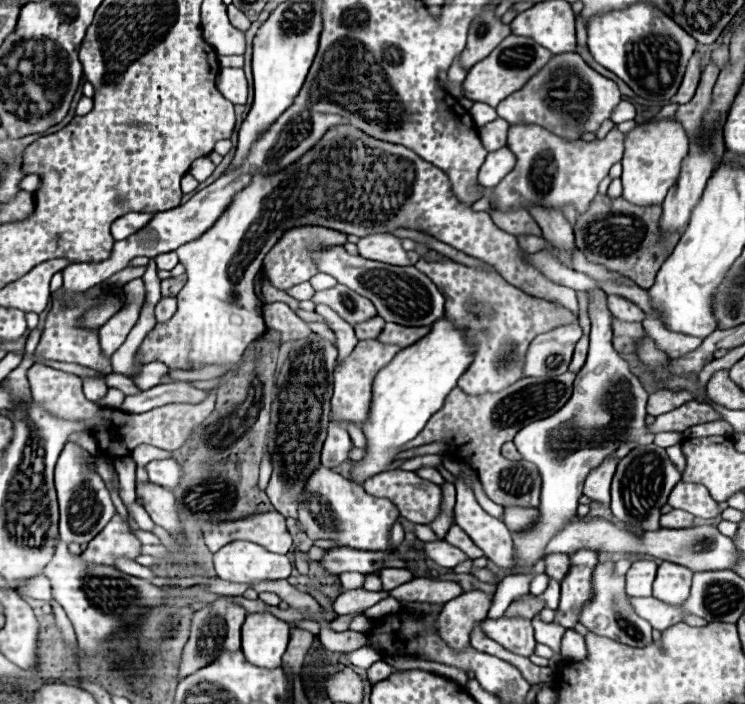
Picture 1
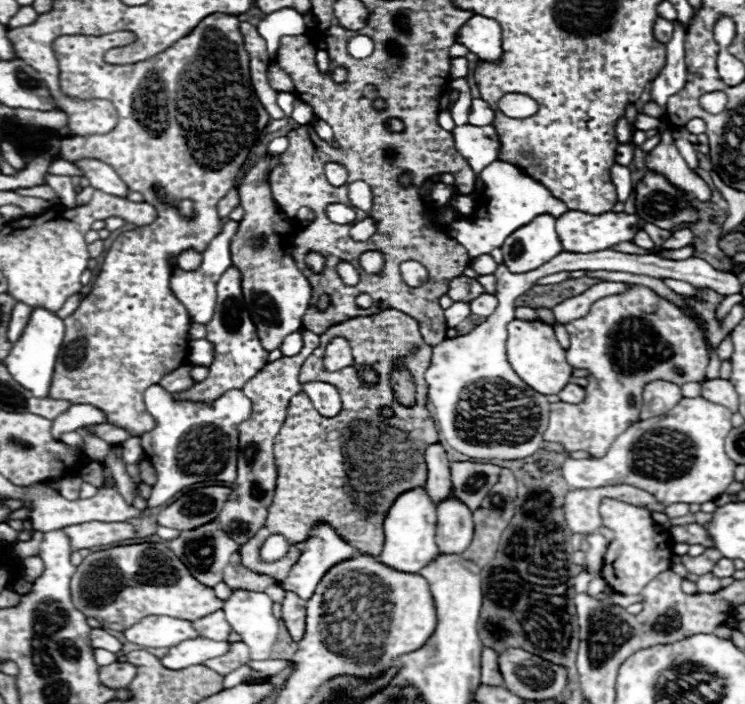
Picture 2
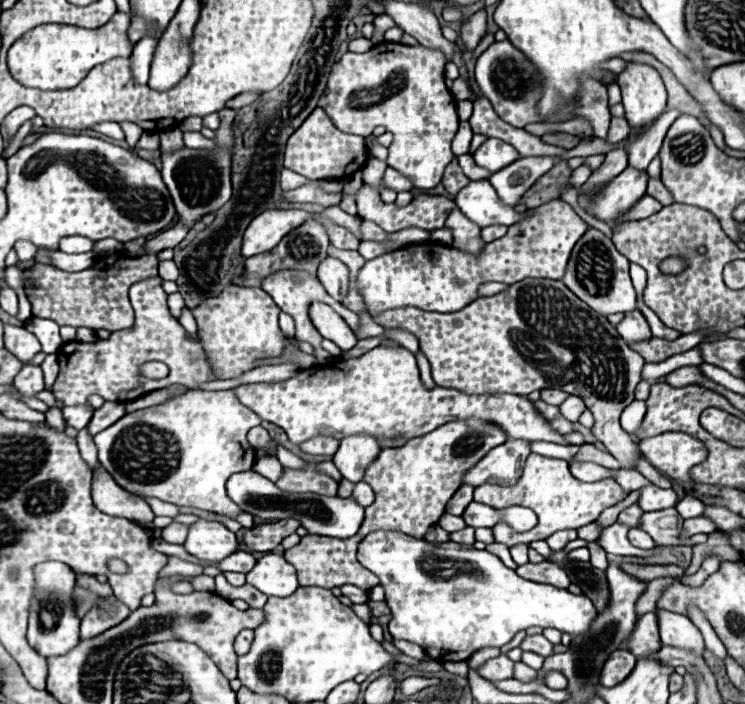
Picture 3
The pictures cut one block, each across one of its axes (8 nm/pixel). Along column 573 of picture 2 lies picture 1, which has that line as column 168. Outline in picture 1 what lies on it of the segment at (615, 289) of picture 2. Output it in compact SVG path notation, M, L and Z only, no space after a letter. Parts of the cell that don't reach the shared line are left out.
M162 298L156 308L158 308L158 322L168 322L176 312L176 298Z

